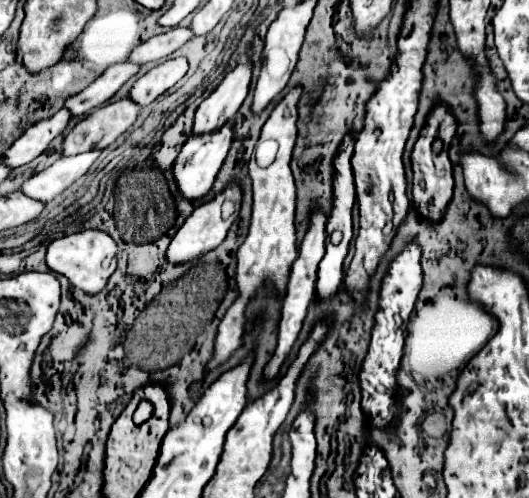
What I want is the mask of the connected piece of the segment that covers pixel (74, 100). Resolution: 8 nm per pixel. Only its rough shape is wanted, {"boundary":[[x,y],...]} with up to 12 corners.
{"boundary":[[138,64],[110,66],[64,108],[82,116],[106,100],[140,70]]}

